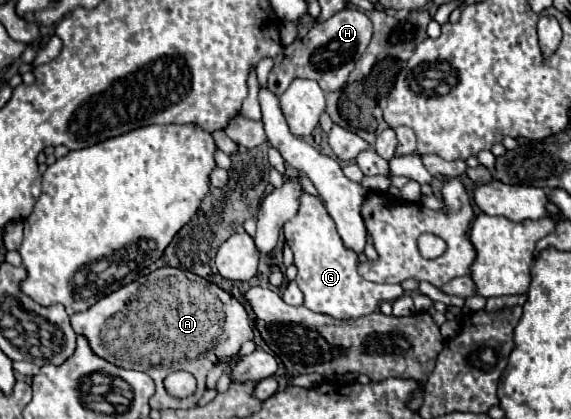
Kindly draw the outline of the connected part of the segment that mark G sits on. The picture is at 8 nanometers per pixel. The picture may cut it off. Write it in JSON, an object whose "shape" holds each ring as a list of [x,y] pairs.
{"shape":[[[309,193],[301,197],[301,207],[297,215],[285,223],[283,233],[295,253],[295,265],[299,269],[297,285],[305,295],[303,305],[307,309],[335,319],[357,319],[373,313],[381,301],[395,301],[403,295],[401,285],[379,285],[359,275],[359,257],[343,245],[335,231],[335,223],[331,223],[327,209],[317,197]]]}

